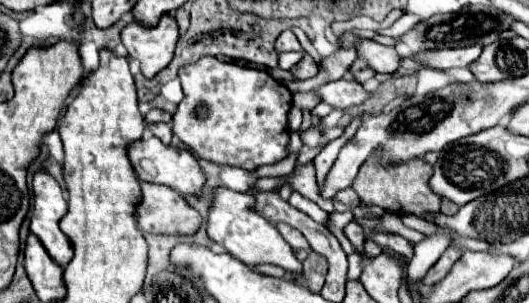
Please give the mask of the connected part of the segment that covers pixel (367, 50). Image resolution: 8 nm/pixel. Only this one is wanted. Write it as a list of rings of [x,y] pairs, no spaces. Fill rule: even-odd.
[[[347,31],[341,35],[341,45],[351,45],[357,49],[357,57],[367,61],[371,65],[371,69],[375,69],[377,73],[393,73],[399,69],[401,65],[401,55],[397,53],[395,47],[385,47],[377,41],[371,39],[361,39],[355,33]]]

